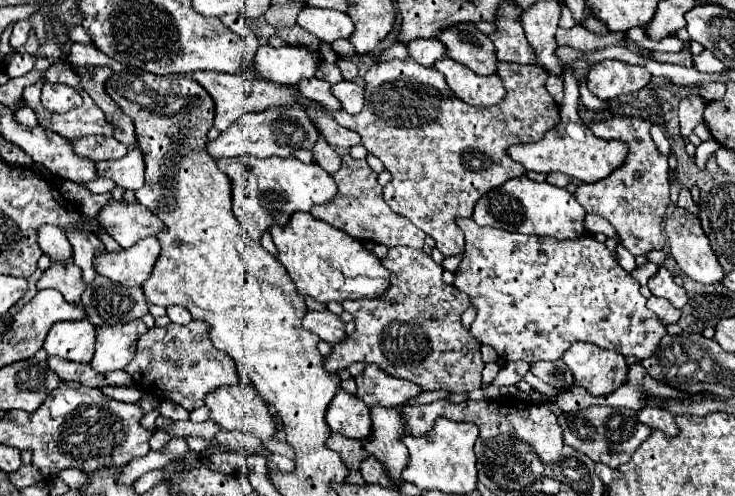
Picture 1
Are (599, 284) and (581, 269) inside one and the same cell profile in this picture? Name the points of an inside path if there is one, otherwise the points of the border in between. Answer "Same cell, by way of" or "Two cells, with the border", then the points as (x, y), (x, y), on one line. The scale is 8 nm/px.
Same cell, by way of (591, 275)

